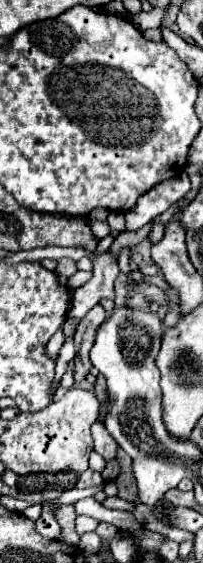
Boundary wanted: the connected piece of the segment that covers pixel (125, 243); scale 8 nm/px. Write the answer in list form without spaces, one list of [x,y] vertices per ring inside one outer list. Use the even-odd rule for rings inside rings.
[[[148,223],[137,231],[123,231],[123,233],[119,233],[119,235],[117,235],[117,239],[111,243],[109,253],[111,253],[111,255],[115,255],[115,257],[119,257],[121,249],[133,249],[133,247],[137,247],[137,245],[139,245],[139,243],[148,236],[151,229],[152,224]]]

